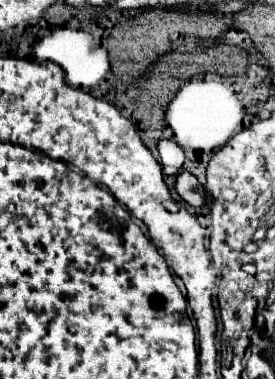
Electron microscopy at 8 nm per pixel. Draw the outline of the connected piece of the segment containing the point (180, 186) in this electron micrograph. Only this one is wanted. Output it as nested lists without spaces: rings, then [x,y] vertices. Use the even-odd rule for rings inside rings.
[[[183,171],[177,175],[177,181],[175,181],[175,191],[179,193],[179,197],[193,205],[193,207],[203,207],[207,203],[207,193],[205,189],[201,187],[201,183],[197,181],[195,175]]]

